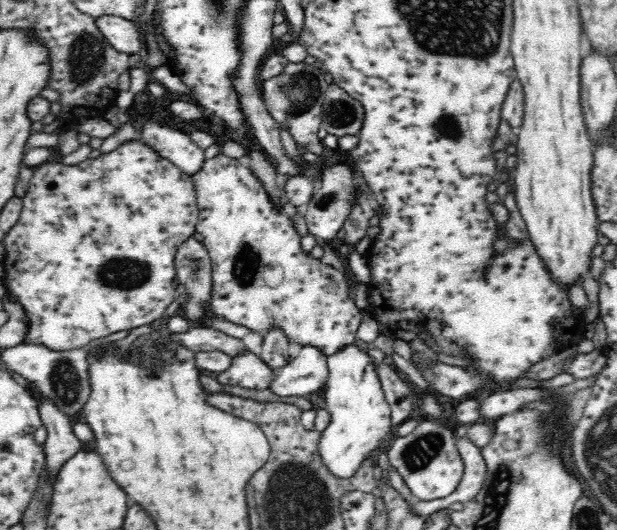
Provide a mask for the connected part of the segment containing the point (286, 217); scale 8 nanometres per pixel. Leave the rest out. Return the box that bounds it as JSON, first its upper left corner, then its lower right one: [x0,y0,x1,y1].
[192,154,365,357]

